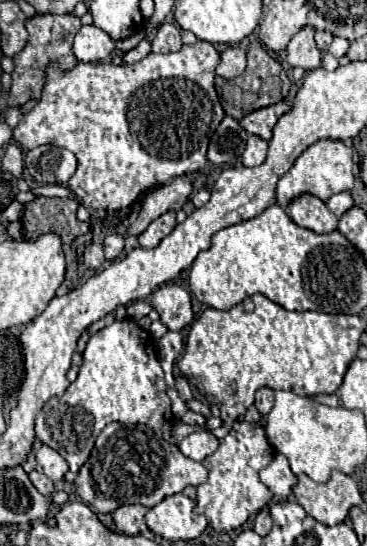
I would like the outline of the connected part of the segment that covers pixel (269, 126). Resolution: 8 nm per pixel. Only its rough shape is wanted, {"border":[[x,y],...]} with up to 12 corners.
{"border":[[285,102],[261,108],[239,124],[263,140],[273,126],[289,112]]}

